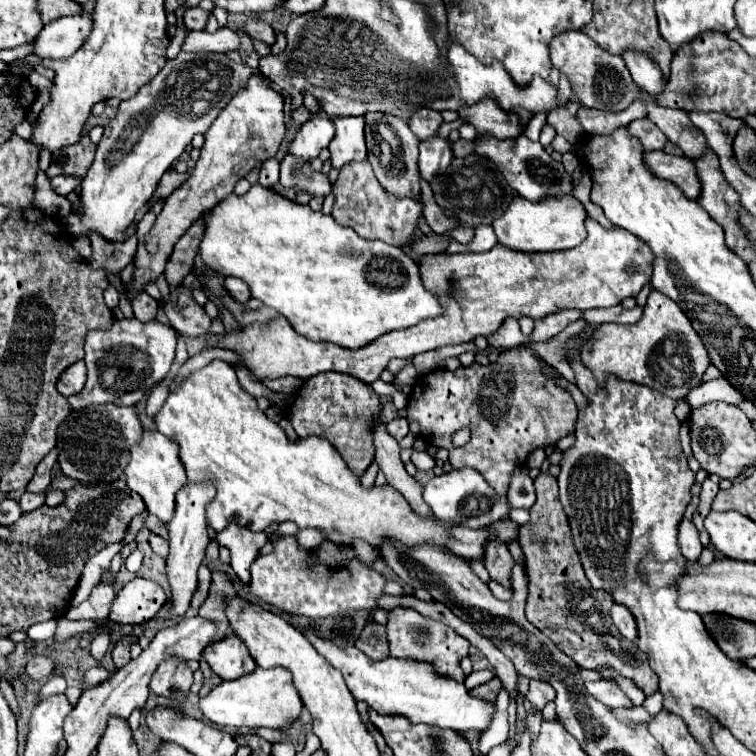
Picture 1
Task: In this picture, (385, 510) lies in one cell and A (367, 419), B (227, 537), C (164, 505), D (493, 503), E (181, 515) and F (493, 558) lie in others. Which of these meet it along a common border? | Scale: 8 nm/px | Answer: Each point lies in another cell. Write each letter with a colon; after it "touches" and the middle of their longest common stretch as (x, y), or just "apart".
A: touches (336, 451)
B: touches (241, 526)
C: touches (178, 452)
D: touches (464, 525)
E: touches (211, 499)
F: touches (488, 543)

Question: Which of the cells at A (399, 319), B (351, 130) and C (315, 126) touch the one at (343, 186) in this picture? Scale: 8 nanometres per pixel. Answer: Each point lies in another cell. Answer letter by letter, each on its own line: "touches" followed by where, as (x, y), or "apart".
A: touches (362, 236)
B: touches (353, 161)
C: apart

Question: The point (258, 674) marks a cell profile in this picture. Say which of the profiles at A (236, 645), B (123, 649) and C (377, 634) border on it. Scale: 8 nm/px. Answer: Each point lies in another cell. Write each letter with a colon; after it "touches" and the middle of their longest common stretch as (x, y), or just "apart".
A: touches (241, 675)
B: apart
C: apart

